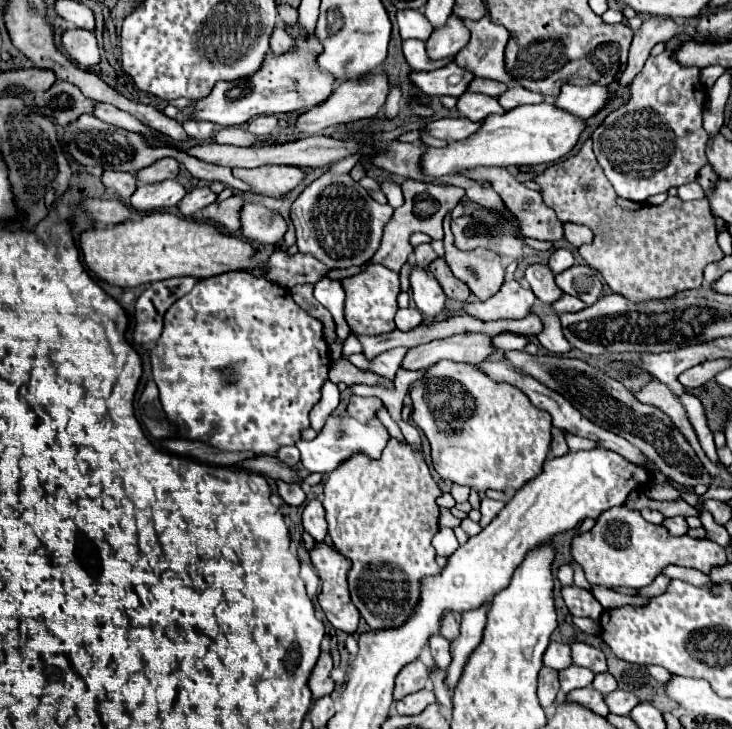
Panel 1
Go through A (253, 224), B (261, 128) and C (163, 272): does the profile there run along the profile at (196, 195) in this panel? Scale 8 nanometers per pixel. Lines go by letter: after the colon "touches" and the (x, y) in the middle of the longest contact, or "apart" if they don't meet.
A: apart
B: apart
C: touches (185, 217)

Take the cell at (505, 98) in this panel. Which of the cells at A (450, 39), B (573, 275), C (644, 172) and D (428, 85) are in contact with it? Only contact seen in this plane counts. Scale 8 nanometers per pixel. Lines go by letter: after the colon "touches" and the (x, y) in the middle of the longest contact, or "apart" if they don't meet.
A: apart
B: apart
C: apart
D: apart

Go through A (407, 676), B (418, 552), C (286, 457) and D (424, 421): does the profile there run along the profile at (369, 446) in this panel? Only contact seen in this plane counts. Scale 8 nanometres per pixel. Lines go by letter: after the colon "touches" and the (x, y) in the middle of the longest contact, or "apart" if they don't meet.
A: apart
B: touches (362, 452)
C: touches (299, 451)
D: apart

